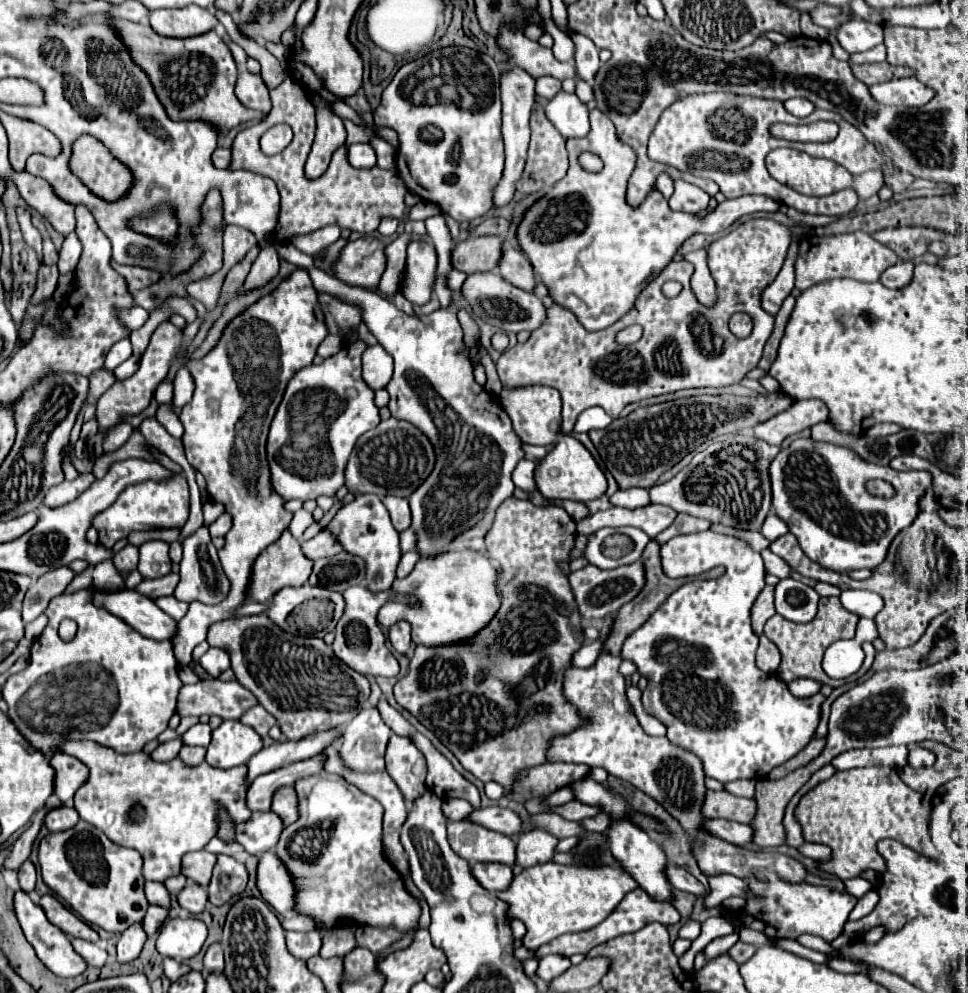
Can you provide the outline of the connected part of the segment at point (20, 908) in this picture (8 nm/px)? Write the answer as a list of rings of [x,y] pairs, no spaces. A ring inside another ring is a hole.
[[[21,889],[15,891],[15,915],[19,919],[19,925],[21,925],[27,941],[33,945],[37,957],[41,959],[41,963],[49,971],[53,971],[59,977],[77,977],[77,975],[81,975],[87,969],[87,963],[73,951],[73,945],[71,945],[69,937],[65,933],[61,933],[59,927],[49,923],[49,919],[43,913],[43,909],[37,903],[33,903],[29,899],[29,895],[25,891],[21,891]]]

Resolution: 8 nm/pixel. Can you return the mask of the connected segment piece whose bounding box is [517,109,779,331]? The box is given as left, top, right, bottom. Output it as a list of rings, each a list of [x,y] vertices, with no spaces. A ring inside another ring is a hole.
[[[597,109],[589,111],[589,121],[591,121],[591,131],[585,137],[567,141],[567,151],[569,151],[567,175],[559,179],[547,195],[537,199],[523,213],[523,219],[517,227],[517,241],[519,241],[519,249],[527,253],[527,259],[533,263],[533,271],[539,277],[539,281],[547,285],[553,303],[571,311],[587,331],[599,331],[615,323],[625,311],[629,311],[629,307],[633,307],[637,293],[641,293],[645,283],[649,283],[649,279],[653,279],[659,271],[663,271],[671,263],[679,245],[689,235],[693,233],[715,235],[727,231],[741,215],[755,213],[755,211],[777,211],[779,203],[765,195],[741,195],[737,199],[725,199],[723,203],[717,205],[713,213],[699,219],[689,213],[671,211],[663,195],[655,189],[649,193],[649,197],[639,209],[631,209],[625,201],[625,187],[635,163],[633,149],[625,147],[617,139],[613,123],[609,123],[609,119],[605,119],[601,111]],[[585,151],[595,153],[603,161],[601,171],[593,173],[581,167],[579,155]]]

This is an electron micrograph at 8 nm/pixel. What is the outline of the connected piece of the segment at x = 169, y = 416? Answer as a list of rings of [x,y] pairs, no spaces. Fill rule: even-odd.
[[[167,403],[167,405],[159,405],[157,409],[157,421],[169,431],[169,435],[172,435],[175,438],[182,438],[184,433],[184,428],[182,423],[179,420],[179,417],[173,407]]]

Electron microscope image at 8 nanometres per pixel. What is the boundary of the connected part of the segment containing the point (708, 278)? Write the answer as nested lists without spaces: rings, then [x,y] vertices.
[[[699,249],[699,251],[693,251],[693,253],[687,253],[683,257],[685,261],[693,263],[695,267],[695,273],[691,278],[691,288],[695,293],[698,301],[711,307],[715,304],[717,299],[715,281],[709,273],[707,265],[707,255],[705,255],[705,249]]]

